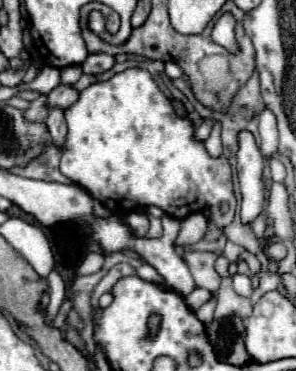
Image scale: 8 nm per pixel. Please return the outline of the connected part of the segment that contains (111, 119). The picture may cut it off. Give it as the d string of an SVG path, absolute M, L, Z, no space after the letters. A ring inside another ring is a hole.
M126 69L118 75L114 75L112 79L108 81L102 81L102 83L94 83L90 87L86 87L82 93L80 93L80 99L66 109L66 123L68 123L68 141L64 143L64 151L62 151L62 159L60 159L60 171L70 179L74 181L76 185L84 187L94 199L98 199L102 205L124 205L124 207L136 207L136 205L156 205L160 207L166 215L174 217L174 219L184 219L188 215L192 215L194 211L208 211L210 213L210 221L214 225L218 225L220 229L228 227L232 221L234 221L234 211L236 211L236 197L234 197L234 191L232 191L232 167L228 163L228 159L222 155L218 159L214 159L206 147L204 147L204 141L198 141L196 139L196 127L194 127L194 121L190 117L178 117L176 111L172 109L172 103L170 99L158 89L158 85L154 83L154 79L150 79L150 73L144 71L144 69ZM222 201L228 201L230 205L230 211L226 215L220 213L220 203Z

